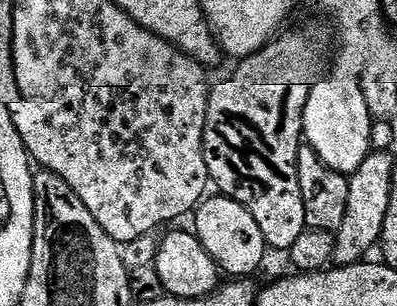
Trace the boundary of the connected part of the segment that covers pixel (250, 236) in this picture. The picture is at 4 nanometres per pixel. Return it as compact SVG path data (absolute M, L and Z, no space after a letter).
M205 198L197 204L192 213L193 234L202 247L212 254L221 272L237 271L235 273L237 276L247 276L252 273L248 271L256 271L264 263L263 257L260 256L263 251L266 251L262 230L243 204L236 203L231 198L215 198Z

